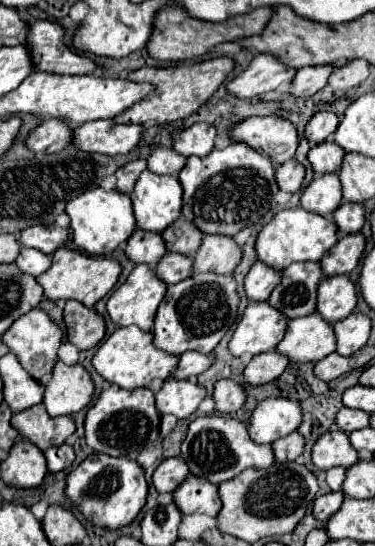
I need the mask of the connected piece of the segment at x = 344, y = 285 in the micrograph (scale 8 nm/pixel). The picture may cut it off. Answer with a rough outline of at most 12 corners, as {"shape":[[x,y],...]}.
{"shape":[[348,275],[326,277],[318,311],[336,323],[348,317],[358,293]]}

